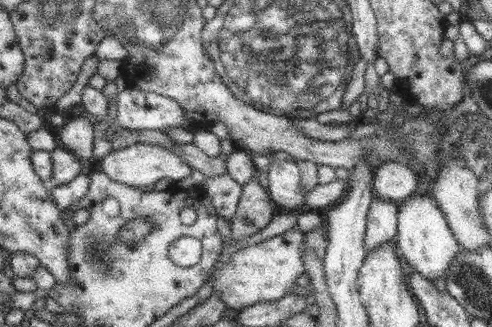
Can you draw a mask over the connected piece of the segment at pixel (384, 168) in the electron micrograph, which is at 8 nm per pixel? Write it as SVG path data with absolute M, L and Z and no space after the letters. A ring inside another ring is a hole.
M384 162L376 168L373 197L403 201L415 193L418 178L405 162Z

